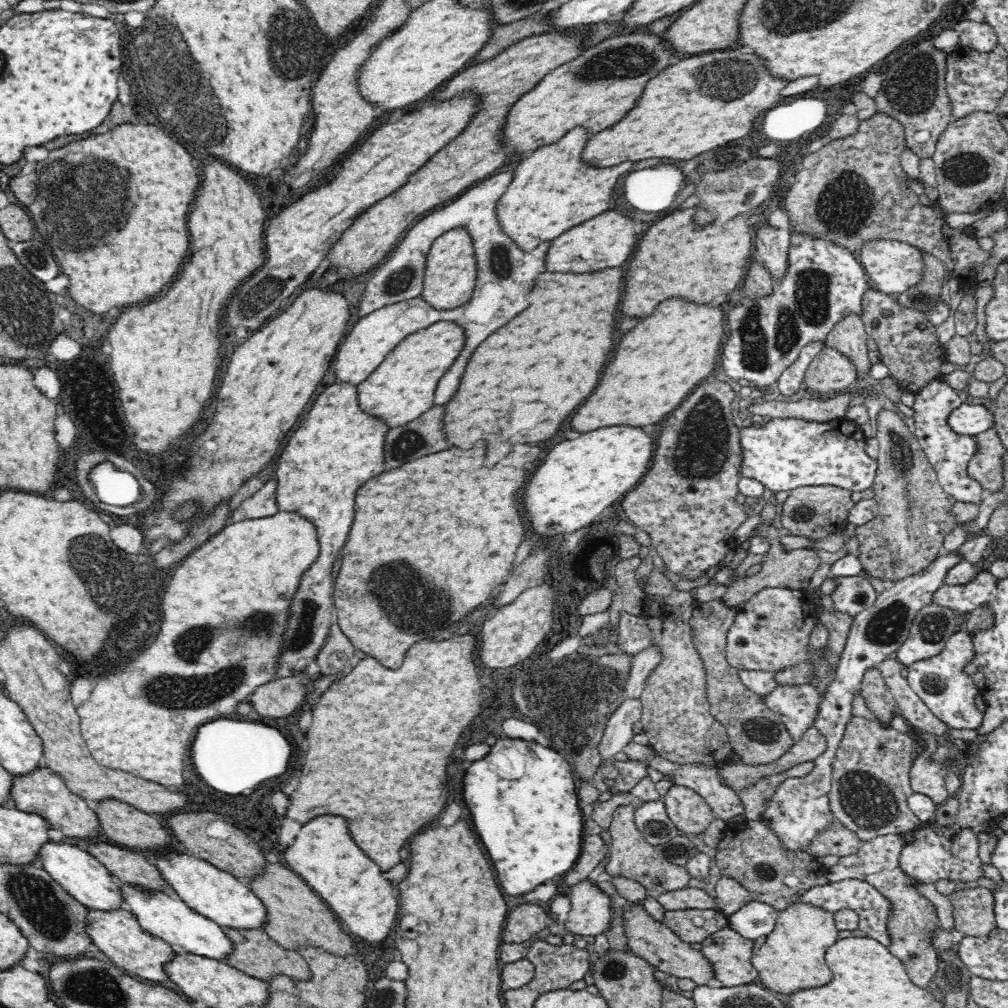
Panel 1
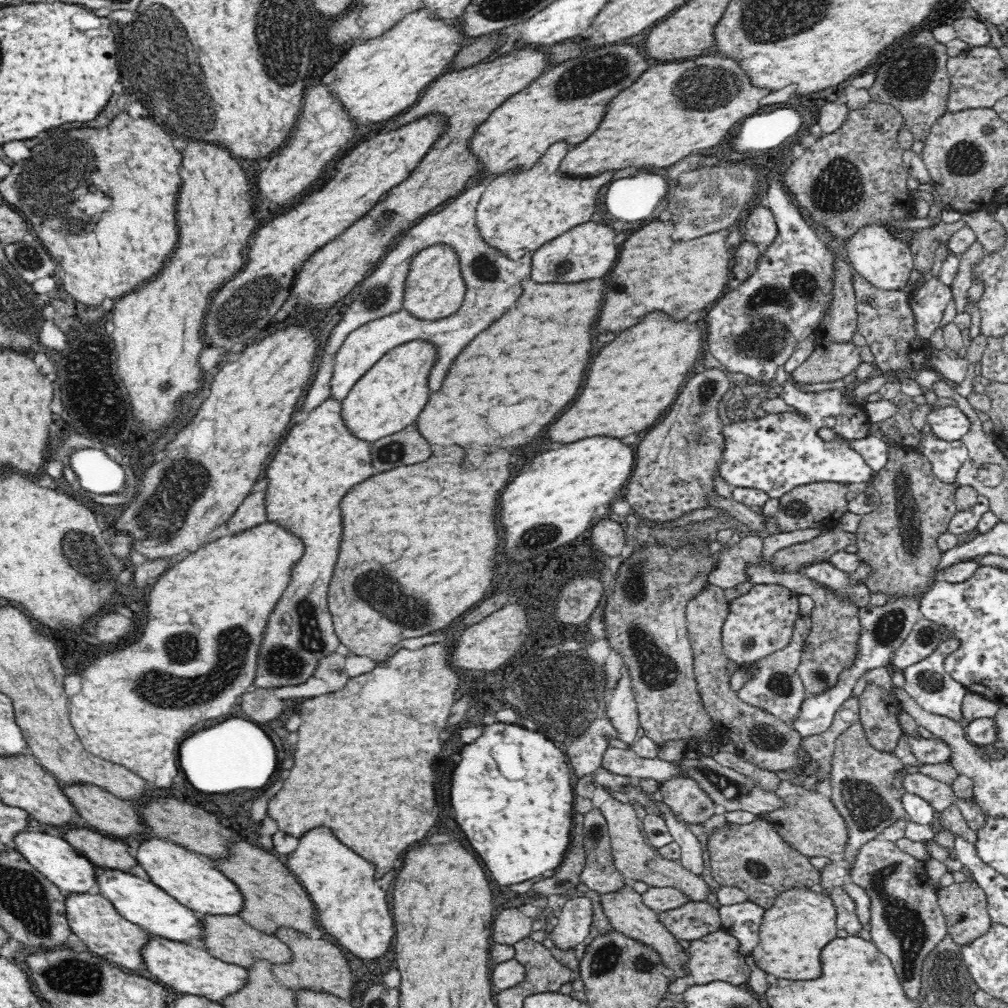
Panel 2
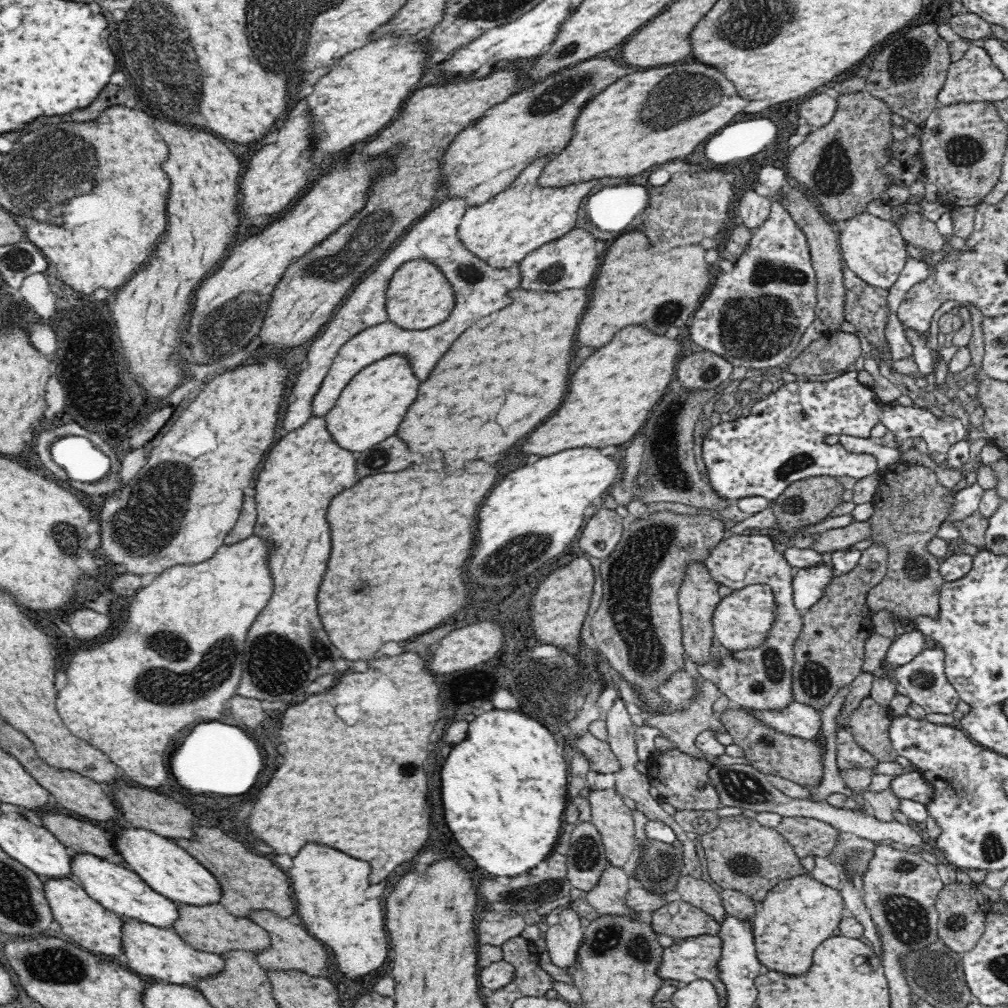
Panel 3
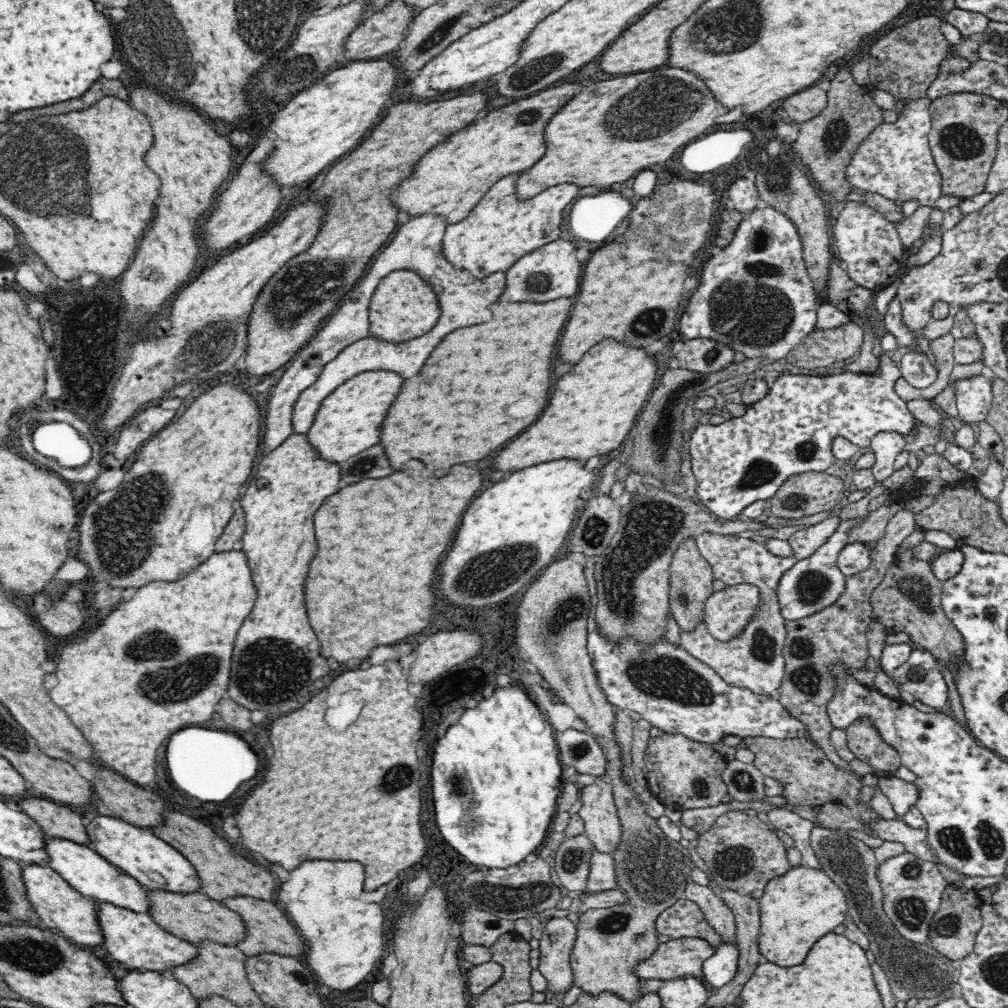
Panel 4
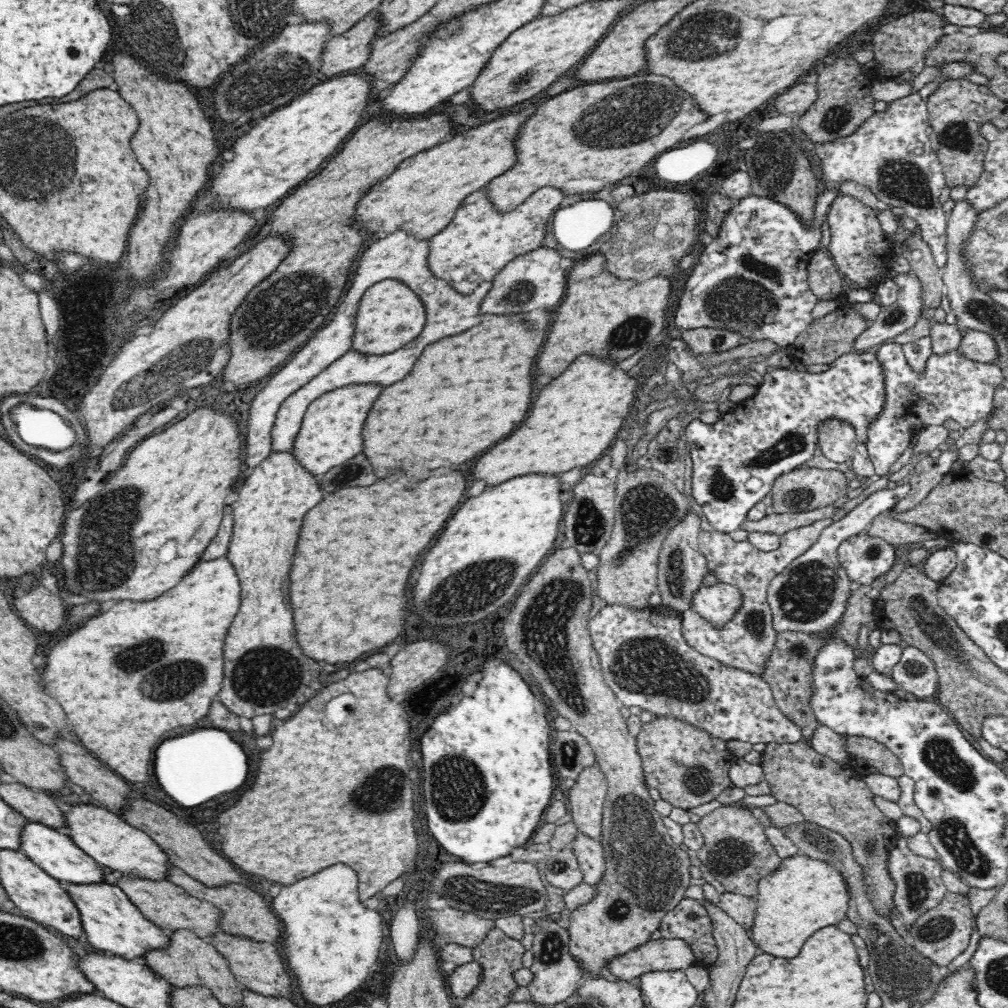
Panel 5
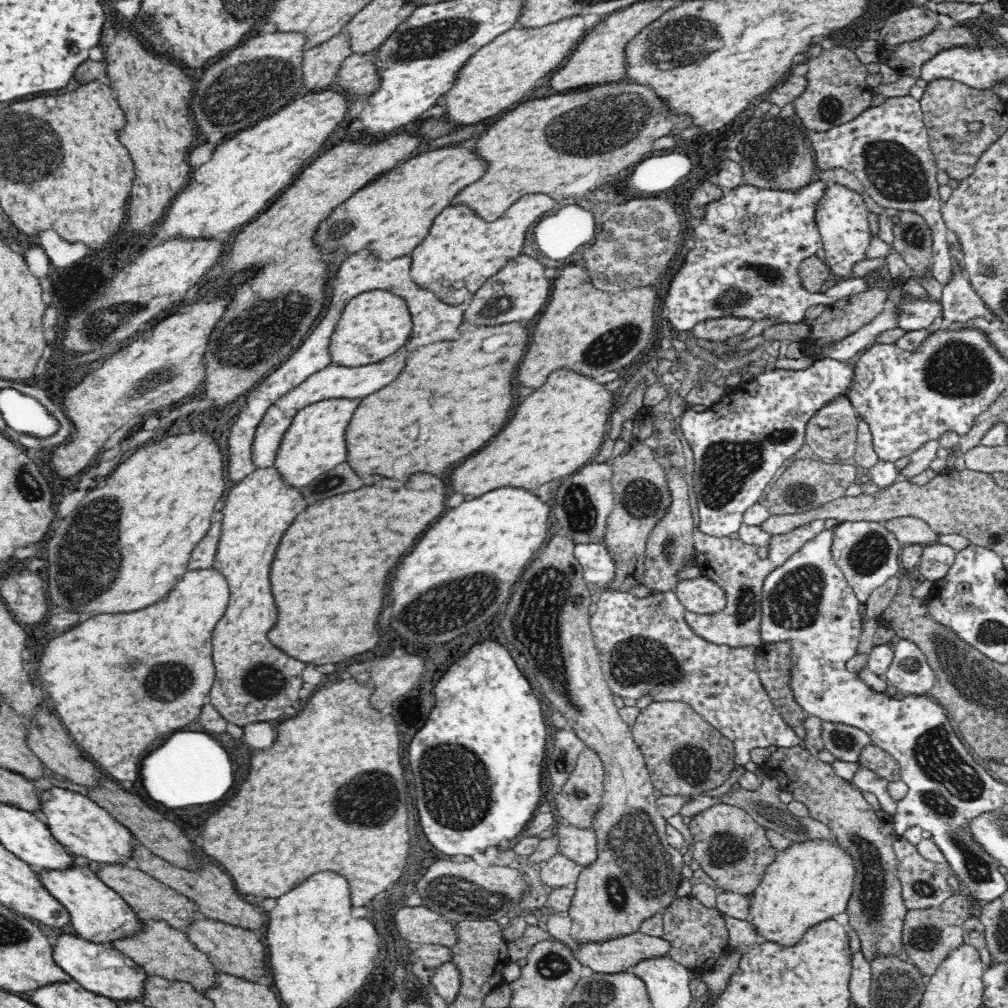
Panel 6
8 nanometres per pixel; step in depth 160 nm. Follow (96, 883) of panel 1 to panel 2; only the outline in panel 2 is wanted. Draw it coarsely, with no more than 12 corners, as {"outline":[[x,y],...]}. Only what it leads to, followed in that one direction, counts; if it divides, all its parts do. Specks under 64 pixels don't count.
{"outline":[[14,834],[14,849],[63,895],[94,891],[96,867],[66,839]]}

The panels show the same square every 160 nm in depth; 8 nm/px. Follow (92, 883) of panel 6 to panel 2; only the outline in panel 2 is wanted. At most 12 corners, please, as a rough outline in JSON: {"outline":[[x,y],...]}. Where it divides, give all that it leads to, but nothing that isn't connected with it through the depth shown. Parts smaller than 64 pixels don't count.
{"outline":[[148,933],[144,968],[178,994],[220,1003],[244,967]]}

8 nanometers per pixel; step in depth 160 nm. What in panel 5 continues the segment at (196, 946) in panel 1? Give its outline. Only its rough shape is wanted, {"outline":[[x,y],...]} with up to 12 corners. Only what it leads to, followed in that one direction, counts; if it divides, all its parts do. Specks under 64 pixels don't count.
{"outline":[[24,822],[20,852],[52,878],[105,882],[64,832]]}

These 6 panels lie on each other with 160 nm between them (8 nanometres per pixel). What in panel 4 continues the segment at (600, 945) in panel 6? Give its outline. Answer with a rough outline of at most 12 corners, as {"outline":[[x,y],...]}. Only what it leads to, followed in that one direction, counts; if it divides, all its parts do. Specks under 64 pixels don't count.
{"outline":[[706,939],[660,943],[632,973],[661,982],[690,974],[712,992],[702,965],[714,953]]}

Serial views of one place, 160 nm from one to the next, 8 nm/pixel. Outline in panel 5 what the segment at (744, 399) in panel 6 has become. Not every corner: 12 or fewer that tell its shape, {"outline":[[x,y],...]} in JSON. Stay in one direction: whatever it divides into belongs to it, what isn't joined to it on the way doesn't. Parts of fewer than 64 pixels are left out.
{"outline":[[876,353],[768,369],[685,427],[692,494],[720,534],[808,462],[826,418],[867,442]]}

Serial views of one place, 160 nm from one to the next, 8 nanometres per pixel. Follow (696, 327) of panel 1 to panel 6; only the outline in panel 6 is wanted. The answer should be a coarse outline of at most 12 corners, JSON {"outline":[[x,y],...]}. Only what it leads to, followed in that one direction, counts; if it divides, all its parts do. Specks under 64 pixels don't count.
{"outline":[[556,370],[450,476],[534,490],[599,452],[617,393]]}

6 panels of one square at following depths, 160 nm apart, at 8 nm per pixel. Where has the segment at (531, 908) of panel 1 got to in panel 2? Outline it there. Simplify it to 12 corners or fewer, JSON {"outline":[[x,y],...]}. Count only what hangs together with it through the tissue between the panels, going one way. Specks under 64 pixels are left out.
{"outline":[[518,908],[502,910],[492,924],[498,944],[513,945],[532,932]]}

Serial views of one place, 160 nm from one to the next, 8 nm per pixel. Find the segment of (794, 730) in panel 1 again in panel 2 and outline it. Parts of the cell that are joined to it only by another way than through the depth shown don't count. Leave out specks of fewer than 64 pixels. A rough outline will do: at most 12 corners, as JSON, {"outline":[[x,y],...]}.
{"outline":[[811,620],[792,641],[744,666],[736,689],[746,704],[791,722],[807,697],[797,668]]}

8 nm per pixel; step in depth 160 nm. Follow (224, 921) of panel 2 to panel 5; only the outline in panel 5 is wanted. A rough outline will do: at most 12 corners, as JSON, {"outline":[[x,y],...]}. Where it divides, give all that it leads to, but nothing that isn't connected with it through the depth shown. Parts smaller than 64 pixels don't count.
{"outline":[[168,880],[114,883],[161,929],[219,932],[220,909]]}

